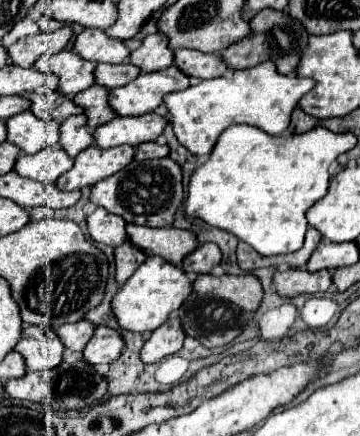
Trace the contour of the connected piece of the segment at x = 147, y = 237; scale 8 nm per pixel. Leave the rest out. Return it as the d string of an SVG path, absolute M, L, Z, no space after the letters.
M139 225L125 227L129 241L141 249L145 255L159 255L173 265L181 265L183 257L197 249L197 237L191 231L165 227L165 229L149 229Z

